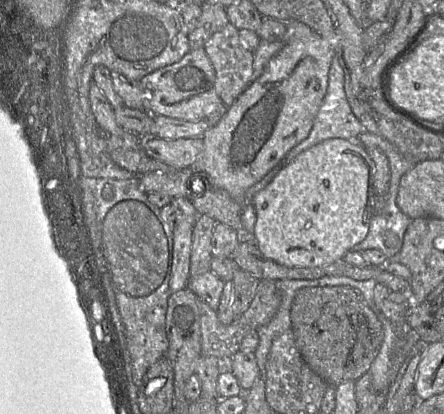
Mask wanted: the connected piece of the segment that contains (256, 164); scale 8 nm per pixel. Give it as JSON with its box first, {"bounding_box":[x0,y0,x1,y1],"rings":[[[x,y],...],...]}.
{"bounding_box":[137,31,334,205],"rings":[[[314,31],[309,37],[289,39],[269,60],[263,73],[227,108],[221,120],[203,134],[203,149],[197,159],[190,166],[178,170],[137,175],[140,190],[163,192],[172,198],[184,197],[191,201],[190,180],[194,175],[203,175],[214,187],[226,191],[235,202],[244,205],[246,191],[308,136],[327,91],[328,73],[334,56],[332,44]]]}

